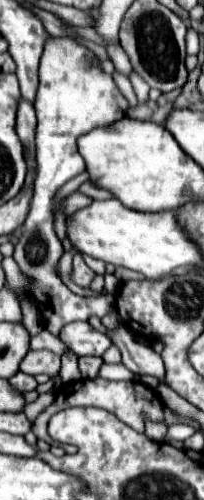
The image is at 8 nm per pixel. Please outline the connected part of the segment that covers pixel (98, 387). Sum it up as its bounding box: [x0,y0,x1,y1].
[33,379,163,445]

